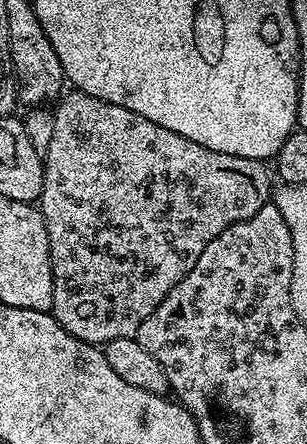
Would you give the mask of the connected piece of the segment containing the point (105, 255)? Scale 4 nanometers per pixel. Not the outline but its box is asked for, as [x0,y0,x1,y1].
[40,93,272,347]

